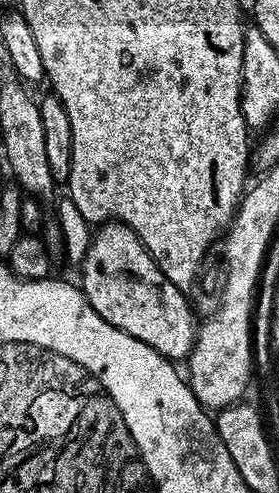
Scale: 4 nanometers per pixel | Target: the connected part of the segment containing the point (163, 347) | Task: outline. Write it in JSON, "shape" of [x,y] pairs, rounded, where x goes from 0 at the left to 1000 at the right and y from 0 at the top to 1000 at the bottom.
{"shape":[[[423,446],[376,448],[333,471],[319,505],[283,540],[283,576],[308,606],[380,655],[541,700],[606,728],[670,726],[703,688],[706,653],[688,653],[663,588],[638,584],[552,533],[541,513],[466,460]]]}

